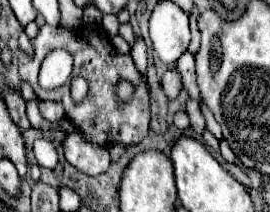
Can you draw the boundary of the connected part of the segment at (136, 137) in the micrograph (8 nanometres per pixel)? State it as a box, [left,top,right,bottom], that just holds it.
[19,24,149,146]

